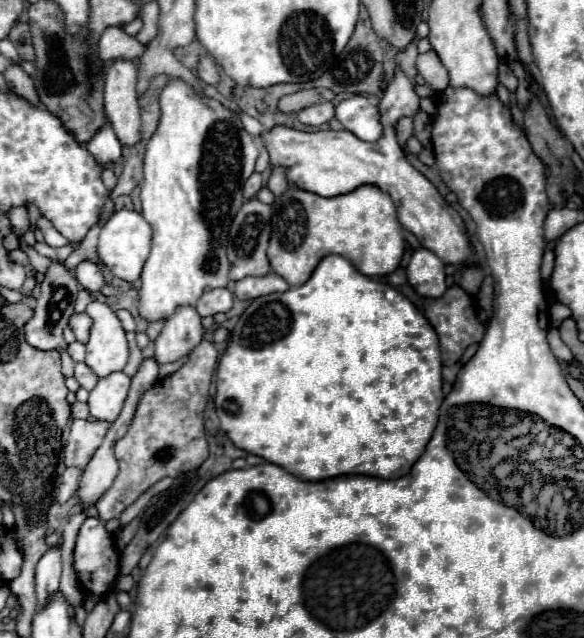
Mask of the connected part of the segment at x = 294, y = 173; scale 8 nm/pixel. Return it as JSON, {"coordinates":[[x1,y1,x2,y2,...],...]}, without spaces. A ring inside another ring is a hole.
{"coordinates":[[395,66,395,74,389,80,381,102,379,114,385,136,381,136,377,142,361,142,349,130,299,132,287,126,275,126,273,130,263,132,261,140,269,150,271,166,285,166,289,170,289,182,325,198,347,194,363,184,375,184,395,200,399,222,419,238,421,246,435,252,445,264,479,264,479,256,459,212,455,212,439,194,439,190,407,162,395,138,397,120,403,116,415,116,419,112,419,96,399,66]]}

